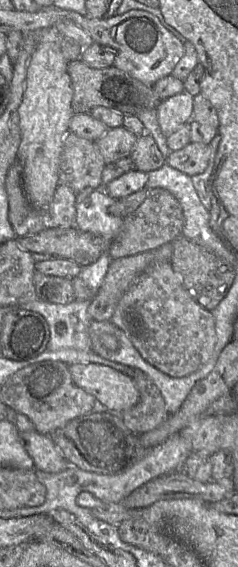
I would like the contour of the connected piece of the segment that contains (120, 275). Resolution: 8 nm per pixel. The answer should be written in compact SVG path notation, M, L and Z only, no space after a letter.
M166 243L156 250L112 260L88 308L92 320L111 320L119 300L136 280L154 264L171 262L171 258L172 243Z

